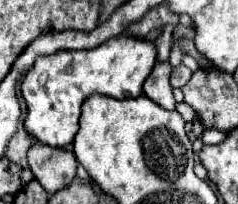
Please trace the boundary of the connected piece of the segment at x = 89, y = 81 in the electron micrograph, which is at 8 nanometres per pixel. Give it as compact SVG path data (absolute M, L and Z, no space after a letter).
M120 34L92 50L56 52L54 56L40 56L22 80L22 96L28 106L26 130L42 144L66 148L78 132L80 104L90 94L104 94L112 98L138 98L142 84L156 64L156 44L146 38Z

